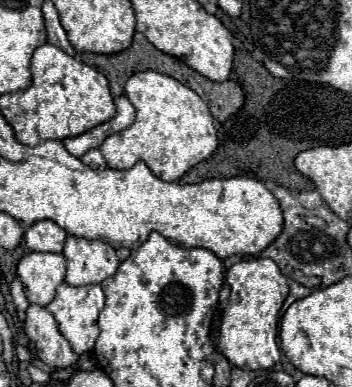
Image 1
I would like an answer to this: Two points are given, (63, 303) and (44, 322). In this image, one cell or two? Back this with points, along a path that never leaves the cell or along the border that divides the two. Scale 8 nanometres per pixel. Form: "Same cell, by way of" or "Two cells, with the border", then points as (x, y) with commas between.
Two cells, with the border (46, 308), (55, 317), (60, 333), (68, 340), (74, 353), (77, 353), (79, 356)

